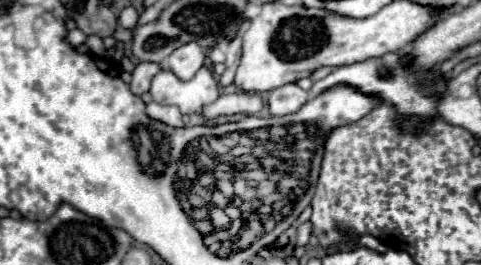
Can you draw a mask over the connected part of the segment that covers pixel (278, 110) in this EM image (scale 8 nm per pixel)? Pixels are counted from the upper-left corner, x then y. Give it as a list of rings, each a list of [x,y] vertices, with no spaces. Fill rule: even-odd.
[[[285,84],[271,90],[267,104],[273,116],[287,116],[297,112],[309,98],[311,98],[309,92],[301,90],[297,84]]]

